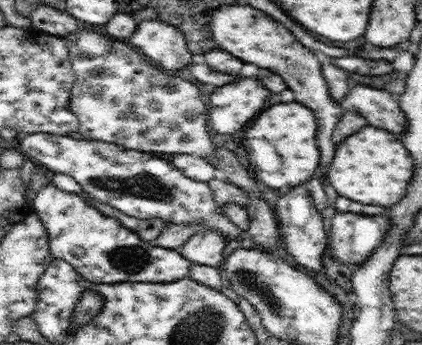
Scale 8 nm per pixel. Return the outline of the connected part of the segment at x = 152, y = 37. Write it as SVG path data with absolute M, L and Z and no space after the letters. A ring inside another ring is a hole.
M140 21L127 42L152 58L164 71L180 70L192 65L193 55L188 50L186 34L168 22Z

